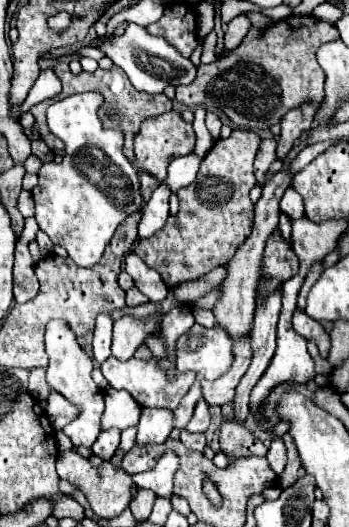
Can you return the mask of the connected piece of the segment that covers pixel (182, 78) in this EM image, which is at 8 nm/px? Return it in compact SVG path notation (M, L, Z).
M127 23L121 35L107 35L97 47L103 51L105 57L109 57L117 67L127 73L129 81L137 91L163 93L167 85L189 85L197 75L197 67L189 59L179 55L163 37L153 37L135 23Z

